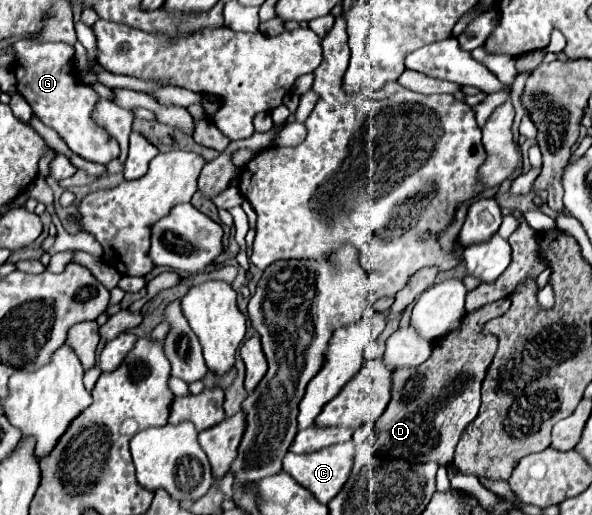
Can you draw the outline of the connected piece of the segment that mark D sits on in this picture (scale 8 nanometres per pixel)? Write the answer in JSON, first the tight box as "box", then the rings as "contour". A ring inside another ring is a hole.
{"box":[378,298,510,464],"contour":[[[502,298],[498,302],[486,304],[470,314],[464,316],[460,328],[444,336],[436,342],[432,356],[416,366],[416,368],[396,368],[394,370],[394,388],[392,388],[392,400],[386,408],[386,412],[378,418],[378,450],[382,450],[384,456],[392,458],[404,458],[408,462],[438,462],[438,464],[450,464],[454,456],[456,442],[464,428],[474,420],[480,408],[480,388],[482,380],[486,376],[486,370],[494,358],[498,340],[492,334],[484,334],[482,328],[488,320],[502,316],[510,308],[510,298]]]}

